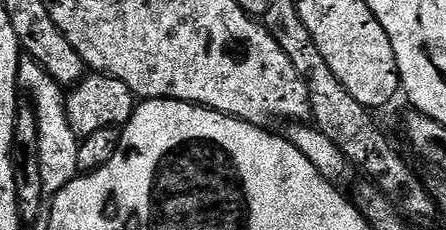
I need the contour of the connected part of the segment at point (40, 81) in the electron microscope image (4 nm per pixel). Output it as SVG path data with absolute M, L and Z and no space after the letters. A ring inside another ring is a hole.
M26 54L19 57L19 86L26 95L27 92L31 95L29 103L35 109L35 117L37 118L41 186L44 193L47 194L60 192L70 180L80 175L77 166L80 137L75 136L69 126L64 89L32 56Z

